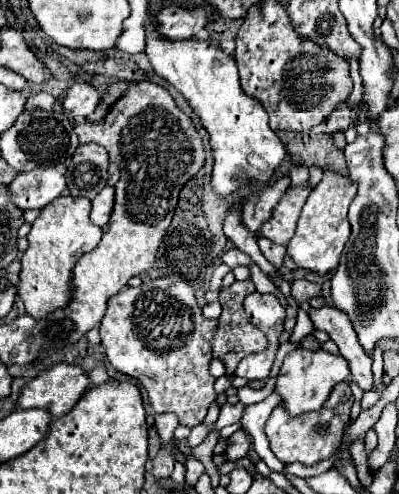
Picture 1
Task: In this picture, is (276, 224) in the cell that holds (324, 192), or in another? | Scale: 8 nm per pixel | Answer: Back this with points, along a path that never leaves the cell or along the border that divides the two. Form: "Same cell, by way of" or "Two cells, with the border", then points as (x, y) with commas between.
Two cells, with the border (287, 246), (295, 234), (303, 205), (311, 194), (312, 188)

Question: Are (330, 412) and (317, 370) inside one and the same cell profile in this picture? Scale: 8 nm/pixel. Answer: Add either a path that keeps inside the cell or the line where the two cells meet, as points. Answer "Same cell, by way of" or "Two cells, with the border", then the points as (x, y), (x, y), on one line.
Two cells, with the border (282, 403), (285, 404), (287, 411), (294, 416), (301, 413), (318, 411), (329, 398), (333, 387), (347, 381)

